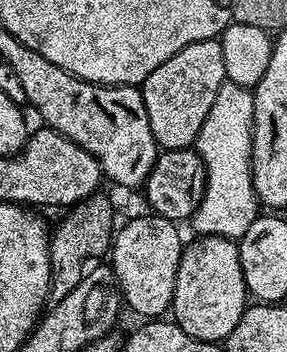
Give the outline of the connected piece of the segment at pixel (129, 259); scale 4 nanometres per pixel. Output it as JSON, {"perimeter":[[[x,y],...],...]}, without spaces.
{"perimeter":[[[147,216],[136,217],[115,230],[110,264],[116,272],[123,304],[127,308],[129,305],[140,319],[160,319],[172,308],[174,283],[185,242],[180,241],[177,222],[165,217]]]}

